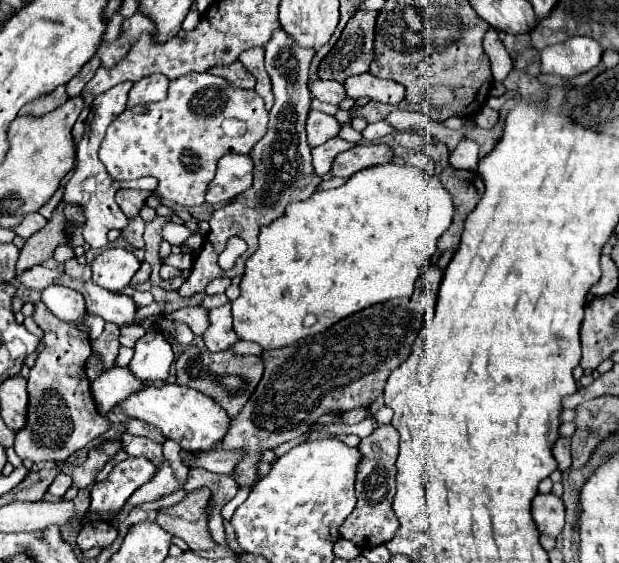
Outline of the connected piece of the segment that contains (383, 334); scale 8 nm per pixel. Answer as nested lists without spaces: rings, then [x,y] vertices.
[[[427,262],[411,298],[393,298],[369,306],[341,320],[327,332],[261,354],[265,374],[259,388],[253,392],[241,414],[233,418],[233,424],[223,438],[223,450],[241,450],[243,454],[231,474],[239,488],[251,488],[257,482],[257,464],[265,450],[273,450],[279,444],[301,436],[323,414],[365,408],[381,394],[389,372],[407,360],[421,328],[427,324],[425,314],[429,308],[435,308],[441,280],[443,270]]]

